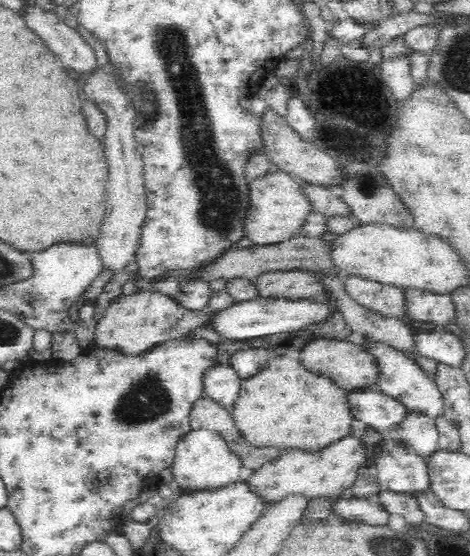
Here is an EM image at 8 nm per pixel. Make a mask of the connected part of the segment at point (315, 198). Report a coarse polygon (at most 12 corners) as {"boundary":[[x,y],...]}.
{"boundary":[[303,182],[315,212],[353,218],[353,209],[336,190]]}

